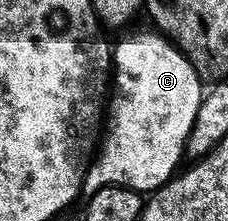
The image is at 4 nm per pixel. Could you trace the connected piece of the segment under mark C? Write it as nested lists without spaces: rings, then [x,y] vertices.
[[[158,31],[150,32],[131,33],[119,42],[114,42],[113,88],[105,113],[105,132],[97,156],[88,164],[87,175],[83,179],[83,189],[88,194],[106,185],[120,185],[136,189],[144,195],[150,194],[176,176],[180,168],[179,160],[184,160],[183,148],[189,139],[189,127],[193,127],[193,119],[197,119],[197,107],[203,98],[205,85],[174,41]]]

